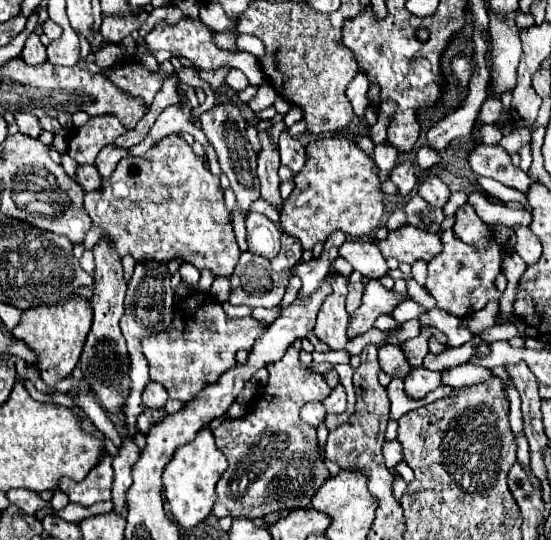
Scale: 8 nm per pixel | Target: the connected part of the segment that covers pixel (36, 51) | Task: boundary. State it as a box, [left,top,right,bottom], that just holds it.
[21,33,47,65]

